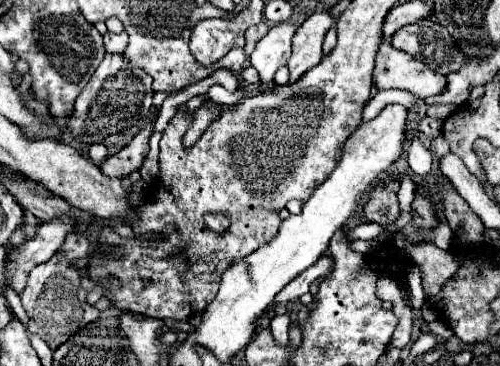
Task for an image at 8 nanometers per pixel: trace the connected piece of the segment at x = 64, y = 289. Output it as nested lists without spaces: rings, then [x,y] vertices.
[[[72,231],[70,237],[66,237],[66,241],[62,243],[62,249],[58,249],[58,253],[54,253],[50,261],[34,267],[34,273],[30,273],[26,289],[20,295],[22,305],[30,317],[28,331],[38,333],[50,345],[50,349],[60,347],[78,329],[98,319],[98,311],[92,305],[88,305],[86,291],[80,287],[80,273],[72,269],[72,261],[86,257],[88,253],[90,253],[88,237]]]

